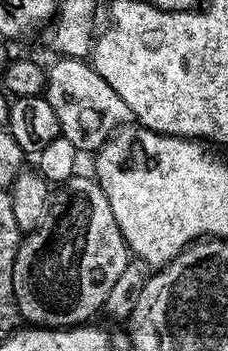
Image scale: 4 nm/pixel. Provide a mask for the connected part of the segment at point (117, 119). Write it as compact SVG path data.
M61 57L47 69L44 96L56 113L61 137L71 141L79 153L94 154L115 130L129 125L134 113L113 91L112 86L83 59Z

